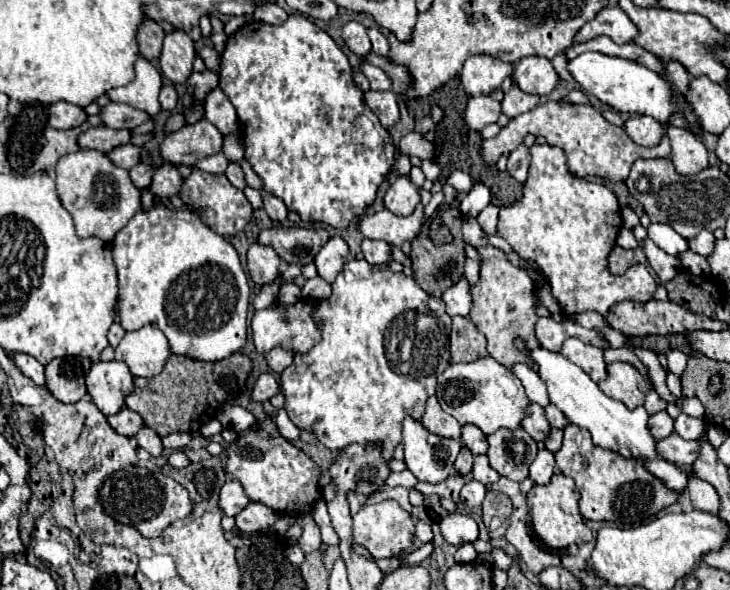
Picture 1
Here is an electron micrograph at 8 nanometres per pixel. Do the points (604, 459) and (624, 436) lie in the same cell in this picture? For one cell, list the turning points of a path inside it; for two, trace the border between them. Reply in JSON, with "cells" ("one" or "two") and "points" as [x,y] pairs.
{"cells":"two","points":[[589,435],[592,435],[593,443],[597,447],[613,450],[629,459],[642,459]]}

